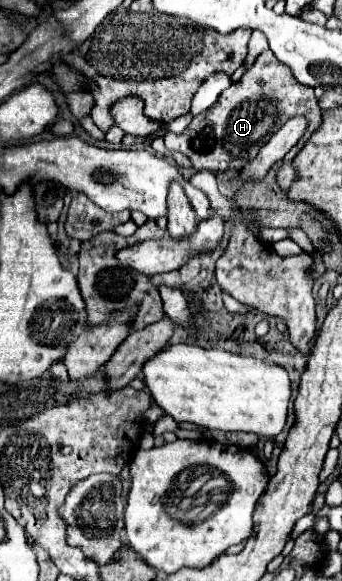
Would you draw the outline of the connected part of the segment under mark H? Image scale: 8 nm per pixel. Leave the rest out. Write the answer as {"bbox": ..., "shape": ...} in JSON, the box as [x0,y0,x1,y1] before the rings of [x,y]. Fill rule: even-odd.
{"bbox":[163,51,319,173],"shape":[[[263,51],[237,83],[225,89],[209,109],[193,117],[181,135],[167,133],[163,139],[169,151],[181,151],[189,159],[211,159],[213,173],[237,171],[257,155],[259,147],[279,131],[283,121],[289,121],[295,115],[307,117],[309,135],[319,127],[319,105],[313,89],[297,83],[291,71],[279,65],[271,51]]]}

